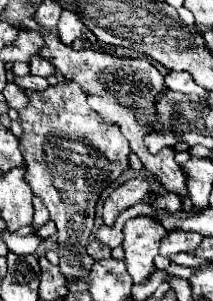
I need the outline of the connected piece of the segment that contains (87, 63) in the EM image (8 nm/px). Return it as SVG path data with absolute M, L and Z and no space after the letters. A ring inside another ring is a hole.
M39 25L43 31L43 41L45 45L41 47L39 55L45 57L47 61L51 61L65 79L71 79L75 83L79 83L87 95L89 95L89 103L91 107L95 107L95 111L101 111L103 119L109 119L109 123L115 123L121 127L123 135L127 137L127 141L131 143L131 151L141 159L141 163L145 165L145 169L149 171L149 175L161 183L161 187L167 193L175 193L179 195L179 199L183 201L187 195L185 189L185 179L181 173L181 167L175 163L173 155L175 149L165 147L161 153L151 155L143 137L153 131L153 125L157 121L157 111L155 111L155 93L165 91L165 83L163 83L163 75L153 67L153 63L149 59L127 59L127 57L113 57L109 53L103 51L93 51L93 49L81 49L75 51L73 47L67 47L59 41L57 37L57 28L48 28Z

